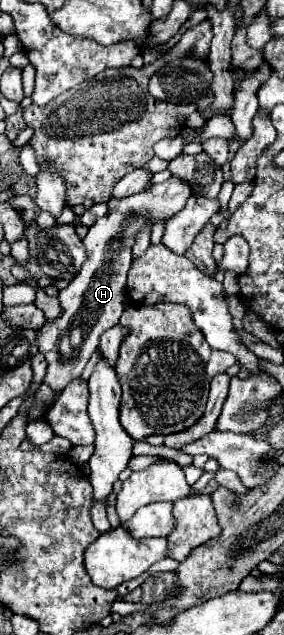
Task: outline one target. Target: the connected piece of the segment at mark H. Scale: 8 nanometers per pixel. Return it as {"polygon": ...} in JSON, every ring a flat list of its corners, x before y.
{"polygon":[[172,177,132,197,108,201,108,209,110,209,108,215,98,219,88,229,88,235,84,239,88,259,84,261,80,273,58,295,64,315,52,323,44,323,44,327,38,331,38,337,36,337,38,351,44,353,48,361,48,371,44,377,44,383,48,387,62,391,72,379,80,377,88,359,98,349,100,335,118,323,124,311,126,275,132,261,132,245,134,245,136,233,148,221,154,223,158,219,162,221,170,219,186,205,190,195,192,195,190,185,178,177]]}

